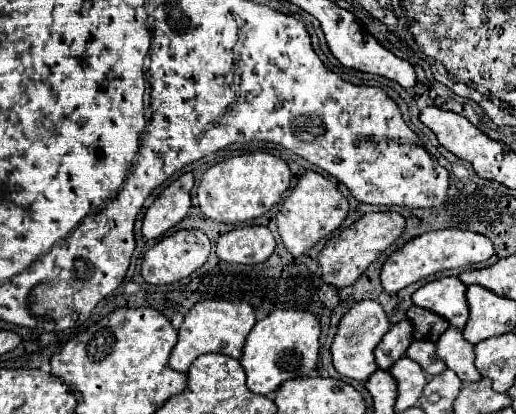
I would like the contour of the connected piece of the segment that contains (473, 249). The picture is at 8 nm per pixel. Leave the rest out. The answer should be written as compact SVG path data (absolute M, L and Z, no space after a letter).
M448 228L448 230L434 230L434 232L424 232L412 240L408 240L402 248L392 252L388 260L382 266L380 272L380 282L386 292L398 292L422 278L434 276L442 270L448 268L460 268L466 264L480 264L486 262L494 254L492 242L476 232L468 230L458 230L458 228Z

